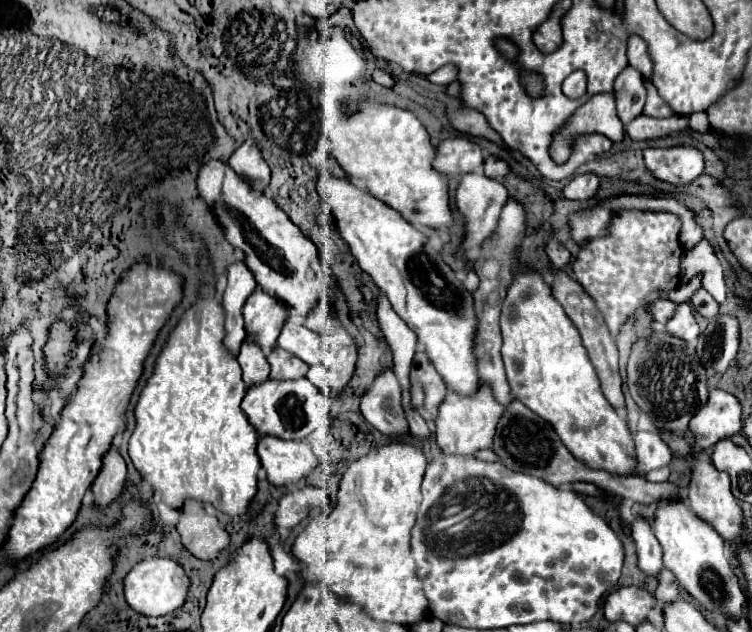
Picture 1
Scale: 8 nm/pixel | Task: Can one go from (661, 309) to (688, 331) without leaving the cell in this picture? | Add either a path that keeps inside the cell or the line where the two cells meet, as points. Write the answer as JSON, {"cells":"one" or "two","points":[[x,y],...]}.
{"cells":"two","points":[[664,327],[668,321],[672,320],[672,317],[675,317],[676,311],[679,309],[679,304]]}

